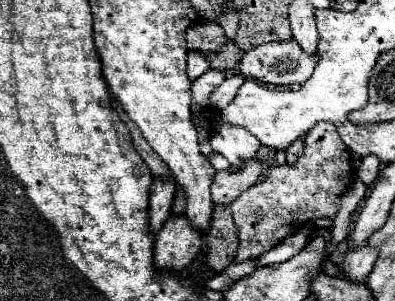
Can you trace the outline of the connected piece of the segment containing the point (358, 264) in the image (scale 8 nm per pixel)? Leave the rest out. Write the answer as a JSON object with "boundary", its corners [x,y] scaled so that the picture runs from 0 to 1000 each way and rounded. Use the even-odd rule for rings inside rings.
{"boundary":[[[914,811],[904,824],[884,824],[878,850],[873,850],[868,904],[889,930],[924,930],[934,917],[934,904],[944,897],[954,844],[959,837],[929,811]]]}

